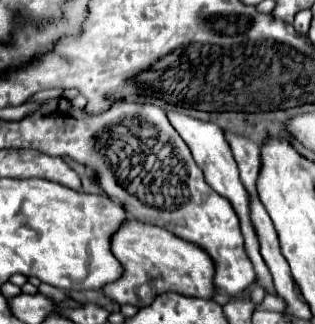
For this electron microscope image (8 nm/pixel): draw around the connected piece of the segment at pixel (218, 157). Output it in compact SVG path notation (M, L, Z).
M181 108L180 111L171 111L167 113L171 125L175 127L175 131L181 135L181 139L187 143L187 147L191 149L193 153L193 159L195 163L201 167L203 175L205 175L205 181L211 189L215 189L219 195L223 195L235 209L239 221L241 221L241 233L243 233L243 239L245 239L245 251L253 263L253 269L257 273L257 285L265 289L267 295L277 295L275 289L273 289L273 279L269 275L269 269L265 267L265 261L259 253L259 239L257 239L257 233L253 229L253 223L251 223L251 201L249 201L249 193L245 191L241 179L239 179L239 169L237 169L237 163L233 159L233 153L231 153L231 147L223 135L223 131L215 125L215 123L207 123L207 121L199 121L199 119L193 119L193 117L187 117L186 113L183 113L186 109Z

